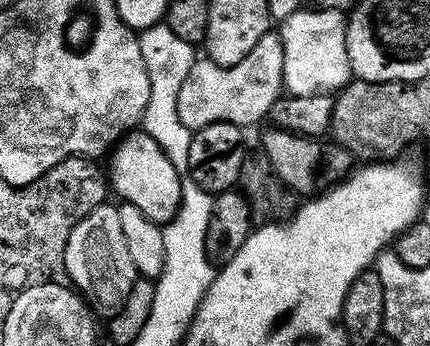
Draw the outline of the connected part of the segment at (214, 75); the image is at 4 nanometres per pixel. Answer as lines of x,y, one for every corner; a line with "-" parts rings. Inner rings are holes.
275,32
261,35
257,44
243,56
232,66
219,67
215,62
203,60
196,60
191,65
189,76
185,76
181,84
181,92
177,92
177,116
187,130
194,132
214,122
231,122
240,128
248,128
258,118
266,119
270,115
284,89
280,35

